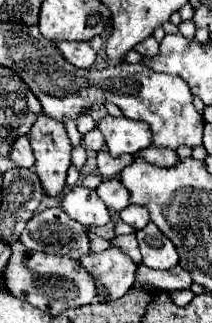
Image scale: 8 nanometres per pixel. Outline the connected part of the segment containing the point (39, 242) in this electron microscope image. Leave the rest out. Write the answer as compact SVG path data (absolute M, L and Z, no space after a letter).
M47 208L35 214L19 240L29 250L69 256L73 260L93 252L89 228L73 222L61 208Z

